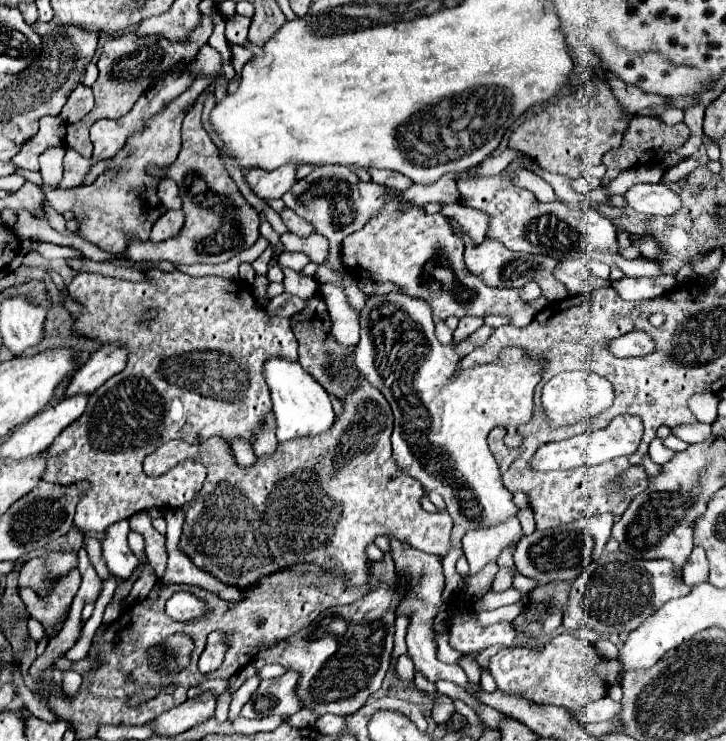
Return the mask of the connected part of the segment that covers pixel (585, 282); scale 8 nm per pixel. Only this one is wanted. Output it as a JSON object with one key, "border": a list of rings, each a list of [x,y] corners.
{"border":[[[567,259],[560,262],[554,270],[554,276],[566,284],[566,288],[570,290],[570,294],[588,294],[596,288],[602,288],[602,286],[608,286],[610,282],[608,280],[602,280],[602,278],[596,278],[586,266],[584,266],[583,259]]]}

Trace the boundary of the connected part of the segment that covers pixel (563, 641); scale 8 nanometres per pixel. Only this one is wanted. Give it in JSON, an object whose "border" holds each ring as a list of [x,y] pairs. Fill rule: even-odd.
{"border":[[[572,632],[554,636],[544,648],[502,648],[490,660],[490,672],[498,684],[498,690],[526,698],[536,704],[554,704],[568,710],[580,710],[586,704],[600,700],[608,692],[608,682],[594,672],[594,666],[602,662],[600,652],[576,638]]]}

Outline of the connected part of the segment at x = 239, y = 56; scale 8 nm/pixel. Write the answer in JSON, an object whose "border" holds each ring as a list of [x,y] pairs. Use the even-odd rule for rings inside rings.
{"border":[[[230,44],[230,50],[232,50],[232,66],[236,70],[236,78],[240,78],[242,66],[254,58],[254,52],[250,48],[238,46],[238,44]]]}

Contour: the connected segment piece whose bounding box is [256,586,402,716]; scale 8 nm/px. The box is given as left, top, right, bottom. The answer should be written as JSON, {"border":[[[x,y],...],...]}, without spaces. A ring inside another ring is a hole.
{"border":[[[378,586],[378,590],[370,592],[364,600],[358,600],[354,604],[346,606],[332,606],[318,614],[314,624],[310,624],[306,630],[290,638],[290,642],[278,642],[278,646],[270,646],[258,652],[256,656],[256,668],[262,664],[280,664],[286,670],[296,670],[300,674],[296,684],[296,694],[302,700],[304,708],[312,710],[312,714],[354,714],[364,706],[370,694],[374,694],[384,680],[384,674],[390,666],[390,654],[392,654],[392,642],[394,642],[394,610],[398,606],[400,590],[398,586]]]}

